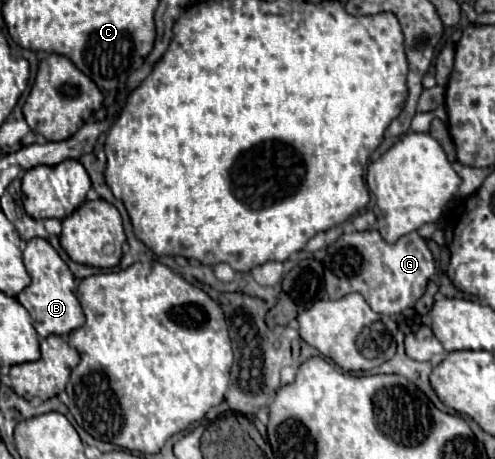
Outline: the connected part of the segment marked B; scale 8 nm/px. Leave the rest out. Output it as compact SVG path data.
M32 238L24 248L24 266L32 278L30 286L26 286L16 298L18 302L30 312L34 320L34 328L40 334L40 338L46 338L50 334L70 334L72 330L84 326L86 318L82 312L82 306L76 298L76 282L68 268L68 264L58 256L58 252L44 240L44 238Z

